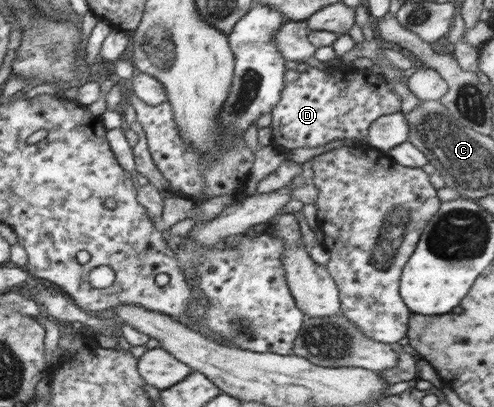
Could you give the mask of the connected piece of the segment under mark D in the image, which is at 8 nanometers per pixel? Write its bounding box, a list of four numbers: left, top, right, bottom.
[271,63,401,152]

